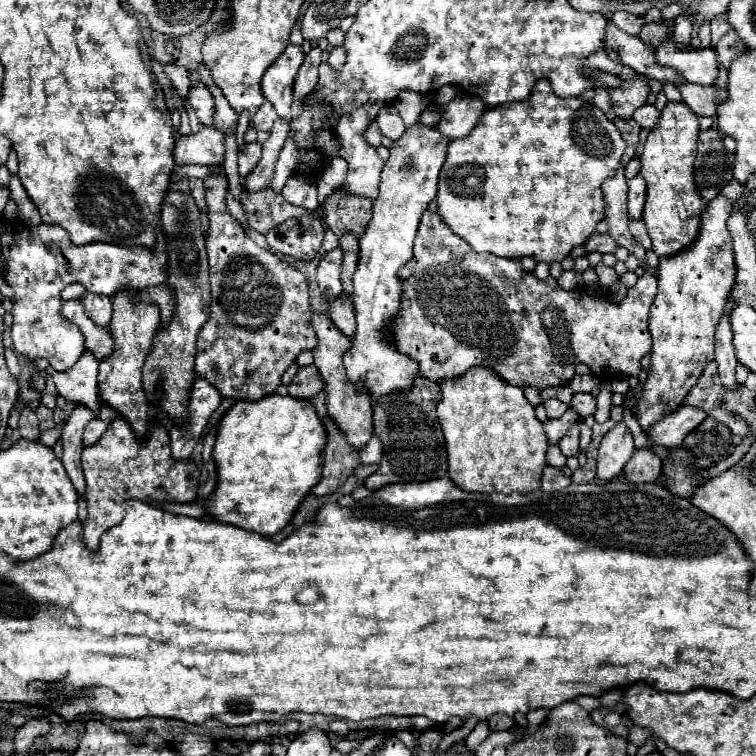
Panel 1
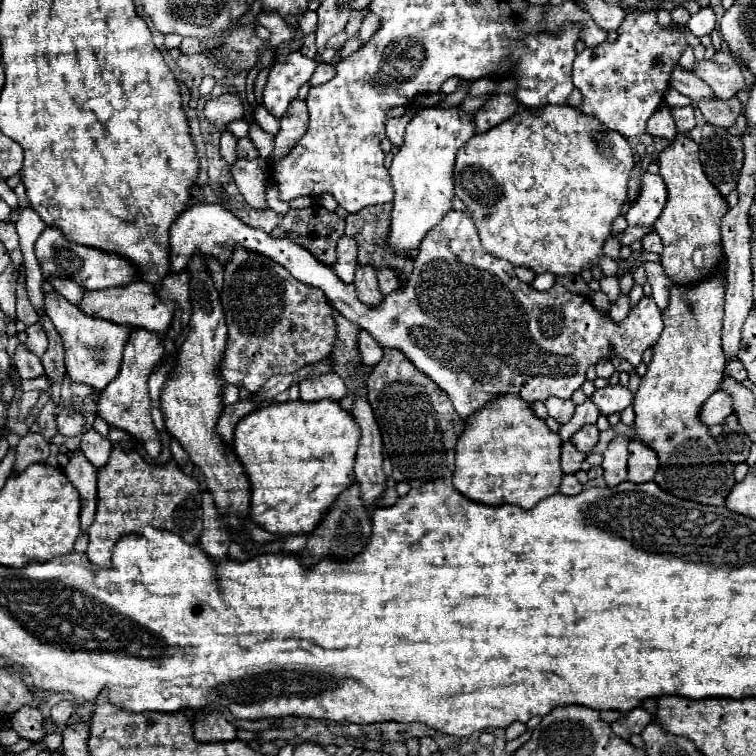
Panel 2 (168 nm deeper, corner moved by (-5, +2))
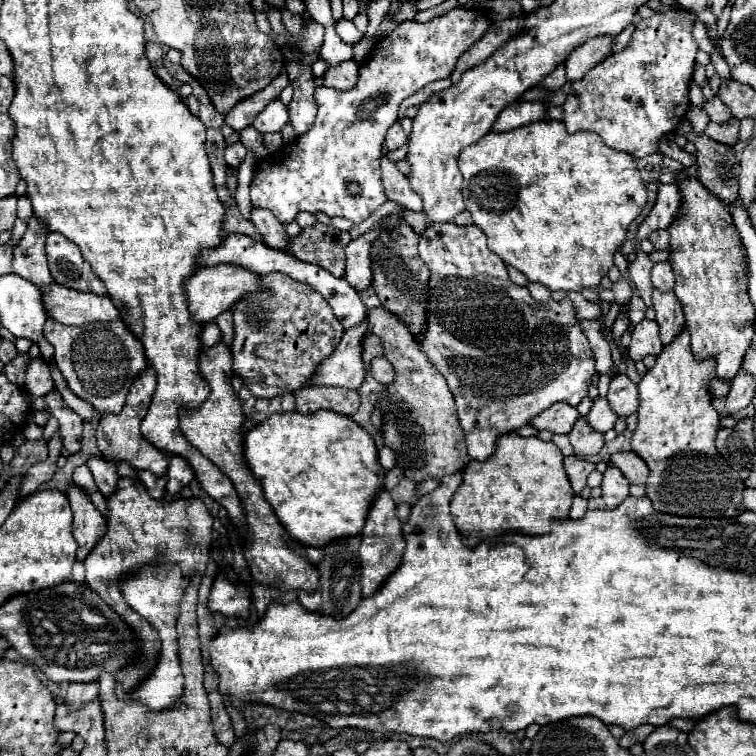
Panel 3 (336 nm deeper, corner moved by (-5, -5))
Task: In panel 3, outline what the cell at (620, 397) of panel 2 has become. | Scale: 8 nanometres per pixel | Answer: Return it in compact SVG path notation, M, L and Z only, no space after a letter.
M615 375L615 379L609 385L607 401L611 409L619 417L629 417L637 411L639 407L639 395L637 395L637 385L627 377L627 375Z

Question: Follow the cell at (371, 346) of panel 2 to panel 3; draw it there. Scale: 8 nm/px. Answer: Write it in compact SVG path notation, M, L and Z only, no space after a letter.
M373 357L373 361L371 361L371 375L379 383L387 385L387 383L393 381L393 367L391 367L391 363L385 357Z

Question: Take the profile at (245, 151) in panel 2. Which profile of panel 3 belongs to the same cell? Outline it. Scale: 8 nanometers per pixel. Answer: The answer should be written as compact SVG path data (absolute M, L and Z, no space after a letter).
M233 143L233 145L227 145L227 149L225 149L225 161L231 167L239 167L241 159L245 159L245 155L247 155L247 149L243 147L243 143Z

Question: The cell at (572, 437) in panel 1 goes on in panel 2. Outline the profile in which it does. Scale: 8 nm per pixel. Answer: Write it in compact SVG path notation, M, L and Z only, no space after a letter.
M587 424L587 426L583 426L579 432L575 432L573 434L573 438L571 438L571 442L575 444L575 448L579 450L579 452L583 452L583 454L589 454L591 452L591 448L597 444L597 440L599 440L599 430L597 430L597 426L593 424Z

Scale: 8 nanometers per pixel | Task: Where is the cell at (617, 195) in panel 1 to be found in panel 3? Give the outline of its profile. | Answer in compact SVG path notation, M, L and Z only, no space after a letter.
M653 289L653 309L657 311L655 321L661 327L661 343L667 345L683 329L685 317L683 317L683 311L681 311L681 303L675 297L673 291Z

